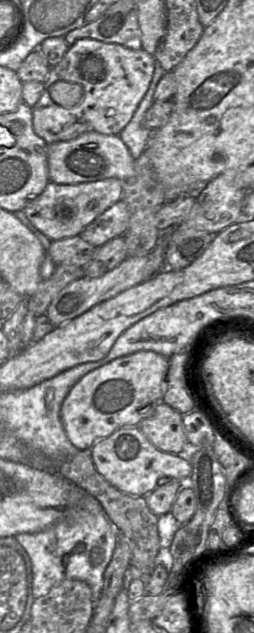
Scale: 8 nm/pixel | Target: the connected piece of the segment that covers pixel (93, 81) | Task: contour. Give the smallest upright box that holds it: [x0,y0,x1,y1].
[32,38,155,144]

